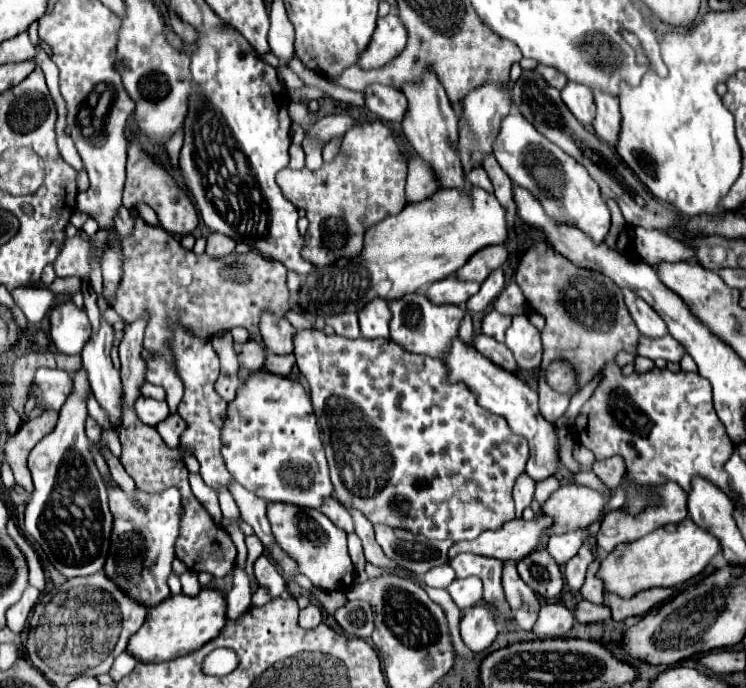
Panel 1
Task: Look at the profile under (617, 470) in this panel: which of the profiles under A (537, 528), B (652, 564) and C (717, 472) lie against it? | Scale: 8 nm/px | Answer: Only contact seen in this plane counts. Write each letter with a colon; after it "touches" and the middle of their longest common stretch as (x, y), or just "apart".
A: apart
B: apart
C: touches (620, 457)

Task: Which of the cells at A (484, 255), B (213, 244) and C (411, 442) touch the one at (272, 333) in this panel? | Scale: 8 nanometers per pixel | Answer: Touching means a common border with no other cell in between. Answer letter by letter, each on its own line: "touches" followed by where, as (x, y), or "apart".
A: apart
B: apart
C: touches (292, 341)

